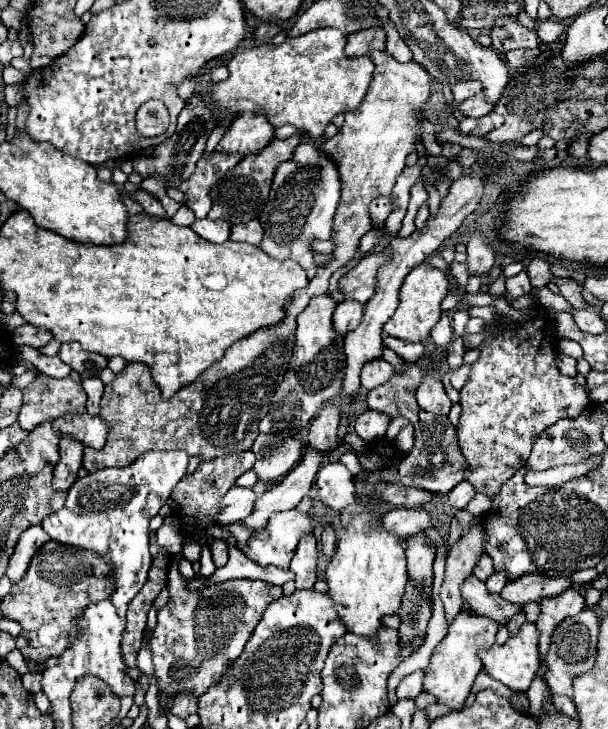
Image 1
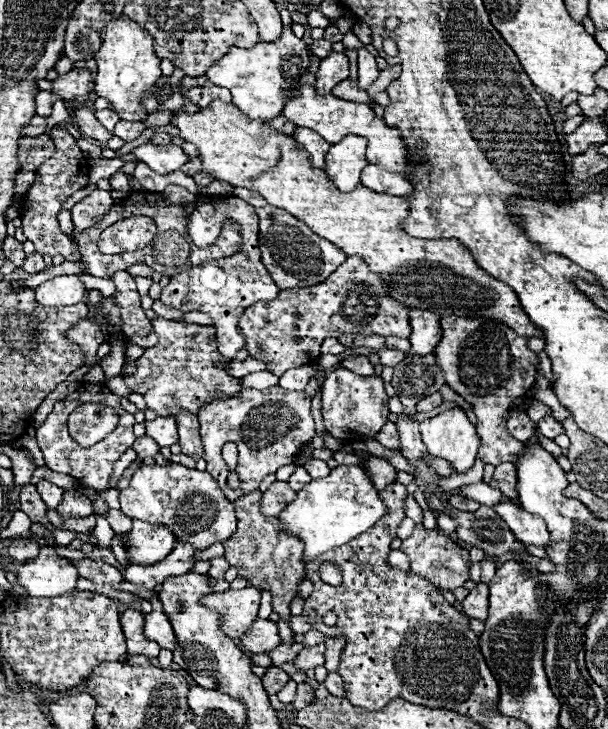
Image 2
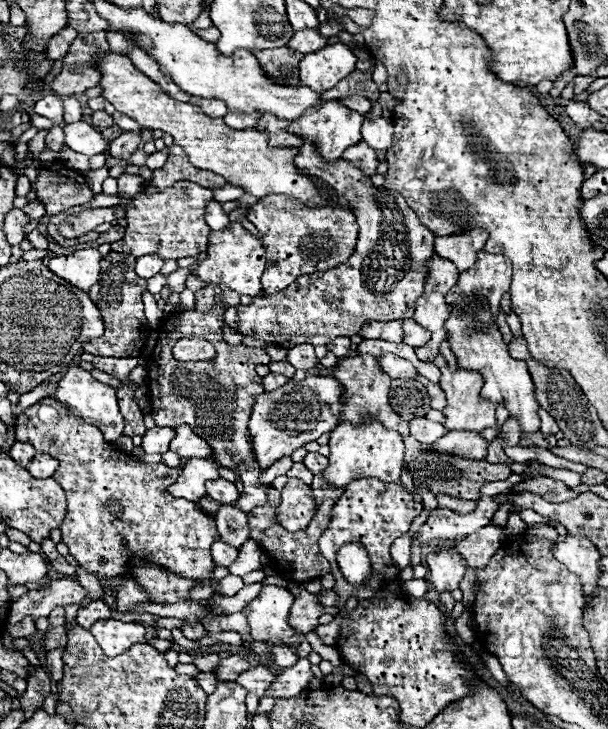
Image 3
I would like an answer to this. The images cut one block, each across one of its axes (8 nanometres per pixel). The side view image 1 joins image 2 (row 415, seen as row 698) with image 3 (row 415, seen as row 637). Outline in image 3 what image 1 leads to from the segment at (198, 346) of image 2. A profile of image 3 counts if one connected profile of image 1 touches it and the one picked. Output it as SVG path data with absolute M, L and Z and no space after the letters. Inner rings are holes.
M214 306L210 312L192 308L180 314L170 314L166 318L158 344L146 364L148 386L152 394L152 418L156 420L156 426L178 428L182 424L190 424L192 430L210 444L212 456L218 460L218 464L238 474L236 486L240 490L240 498L234 502L234 506L250 512L256 506L266 504L266 488L270 488L260 484L262 468L254 458L252 436L248 434L248 420L254 402L260 394L264 394L264 388L260 386L262 378L256 374L256 366L268 364L270 358L260 348L250 348L244 344L228 346L222 340L224 312L226 308L222 306ZM186 332L208 336L208 340L216 346L216 358L208 362L176 362L170 348L174 346L174 340L186 336Z

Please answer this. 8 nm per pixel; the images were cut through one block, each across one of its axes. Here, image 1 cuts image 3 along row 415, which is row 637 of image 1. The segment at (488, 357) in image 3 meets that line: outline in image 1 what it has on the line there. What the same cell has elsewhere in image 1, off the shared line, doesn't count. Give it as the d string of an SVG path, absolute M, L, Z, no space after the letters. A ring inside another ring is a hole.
M524 622L524 624L520 626L520 632L518 632L516 636L510 636L506 644L502 644L502 646L500 646L500 644L494 644L494 646L490 646L490 648L482 648L482 650L478 652L478 656L480 656L482 664L484 664L484 670L486 670L492 678L500 680L502 684L506 684L508 688L512 688L512 690L516 690L516 692L526 692L528 686L530 686L530 682L534 680L538 668L540 668L538 630L536 630L534 624Z

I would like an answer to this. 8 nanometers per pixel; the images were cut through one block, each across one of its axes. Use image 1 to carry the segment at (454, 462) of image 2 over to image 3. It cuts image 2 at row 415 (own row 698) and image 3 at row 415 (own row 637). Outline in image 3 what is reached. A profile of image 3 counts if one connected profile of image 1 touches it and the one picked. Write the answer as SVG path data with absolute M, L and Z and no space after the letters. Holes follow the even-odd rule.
M444 364L442 368L442 378L440 378L440 388L446 392L446 410L444 416L446 416L446 428L448 430L474 430L474 432L482 432L484 428L500 428L498 426L498 420L494 416L494 404L492 402L484 402L480 400L480 390L482 390L482 376L474 370L466 370L466 368L456 368L456 370L450 370L448 364Z

